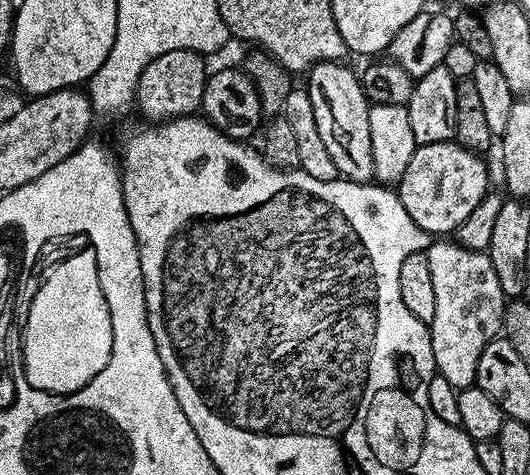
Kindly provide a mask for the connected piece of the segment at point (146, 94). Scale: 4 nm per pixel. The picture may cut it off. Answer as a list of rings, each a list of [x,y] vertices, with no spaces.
[[[179,48],[162,54],[142,70],[142,78],[136,87],[135,107],[148,122],[174,120],[178,116],[193,115],[204,103],[204,91],[210,68],[204,65],[205,57],[194,50]]]

